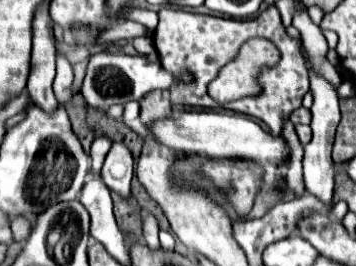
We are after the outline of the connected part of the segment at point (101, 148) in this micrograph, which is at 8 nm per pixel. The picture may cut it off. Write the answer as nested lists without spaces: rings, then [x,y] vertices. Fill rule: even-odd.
[[[97,137],[93,141],[91,151],[89,151],[91,161],[93,161],[93,165],[91,165],[91,175],[93,177],[101,175],[101,167],[103,167],[103,161],[105,161],[105,155],[107,155],[109,149],[111,149],[111,141],[107,137]]]

